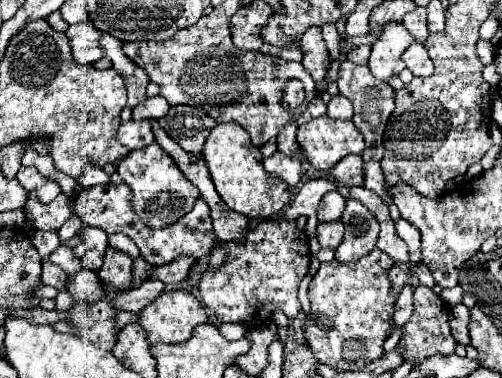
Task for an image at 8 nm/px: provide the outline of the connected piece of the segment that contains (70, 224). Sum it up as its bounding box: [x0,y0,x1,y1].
[59,214,83,242]

